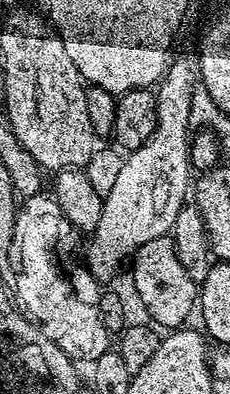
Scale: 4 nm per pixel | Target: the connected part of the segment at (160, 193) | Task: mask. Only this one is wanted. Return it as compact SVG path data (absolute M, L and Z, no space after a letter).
M178 54L168 64L156 90L157 128L153 137L141 148L126 154L113 188L104 196L101 220L90 232L90 241L83 251L84 264L96 282L111 280L125 259L132 258L141 245L170 234L177 215L186 206L185 197L188 198L193 175L189 158L192 93L199 82L196 54Z

